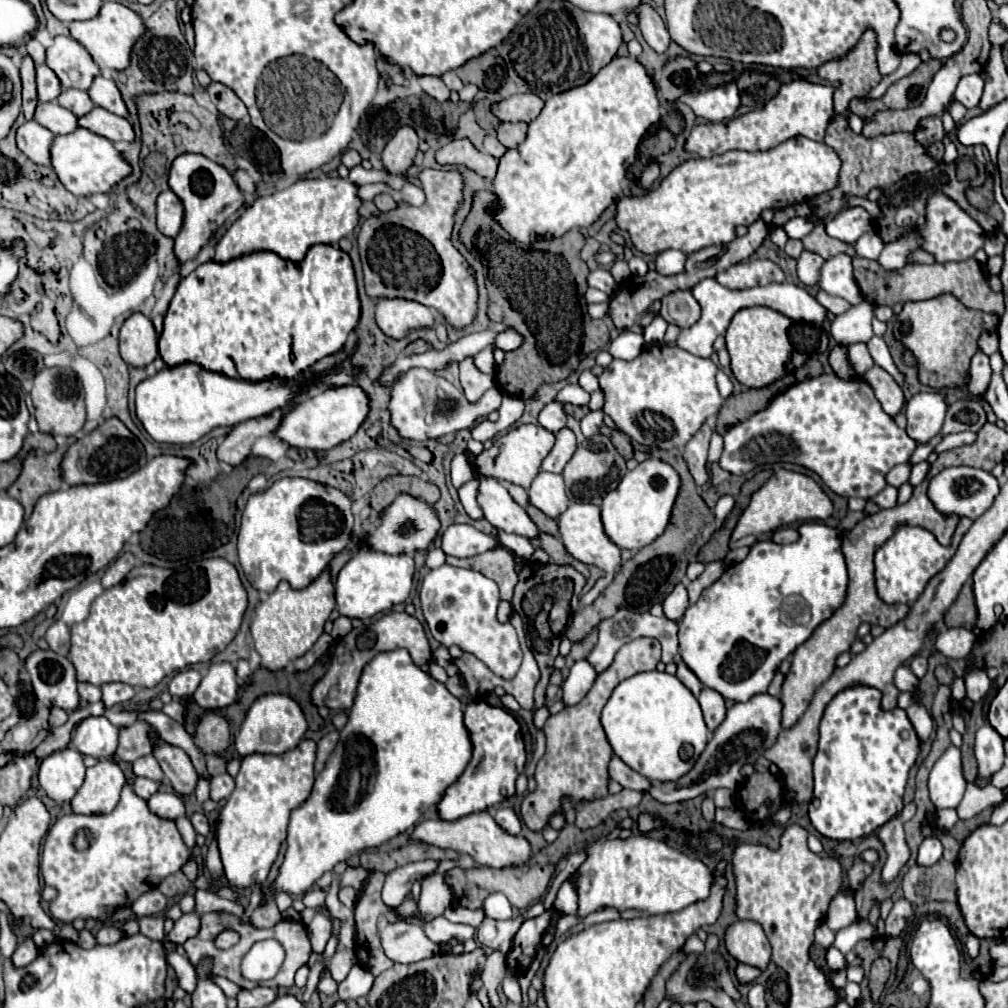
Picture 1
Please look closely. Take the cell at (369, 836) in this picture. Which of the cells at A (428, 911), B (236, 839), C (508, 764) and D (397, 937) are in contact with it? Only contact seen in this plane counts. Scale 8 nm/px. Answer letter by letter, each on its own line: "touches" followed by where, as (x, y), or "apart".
A: apart
B: touches (299, 806)
C: touches (469, 760)
D: apart

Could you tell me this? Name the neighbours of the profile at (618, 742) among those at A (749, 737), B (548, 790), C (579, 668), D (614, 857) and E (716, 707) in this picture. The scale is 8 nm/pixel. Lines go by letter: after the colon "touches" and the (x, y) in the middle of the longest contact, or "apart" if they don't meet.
A: touches (691, 766)
B: touches (607, 702)
C: apart
D: apart
E: touches (703, 714)

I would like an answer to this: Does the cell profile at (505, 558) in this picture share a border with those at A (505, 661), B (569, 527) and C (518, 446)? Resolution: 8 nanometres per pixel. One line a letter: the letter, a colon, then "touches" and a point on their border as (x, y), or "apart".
A: touches (475, 571)
B: apart
C: apart

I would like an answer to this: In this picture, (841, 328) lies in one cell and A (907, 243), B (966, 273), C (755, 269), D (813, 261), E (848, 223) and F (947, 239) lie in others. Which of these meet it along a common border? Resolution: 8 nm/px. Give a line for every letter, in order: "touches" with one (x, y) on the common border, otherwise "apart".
A: apart
B: touches (869, 302)
C: apart
D: apart
E: apart
F: apart

